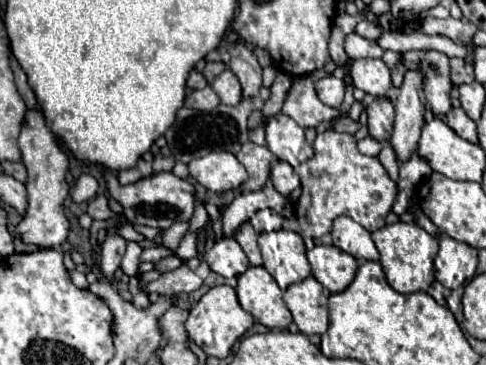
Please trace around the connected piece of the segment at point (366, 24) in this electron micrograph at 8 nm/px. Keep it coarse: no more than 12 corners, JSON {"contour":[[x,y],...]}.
{"contour":[[371,21],[357,23],[355,33],[365,39],[381,37],[383,29]]}

